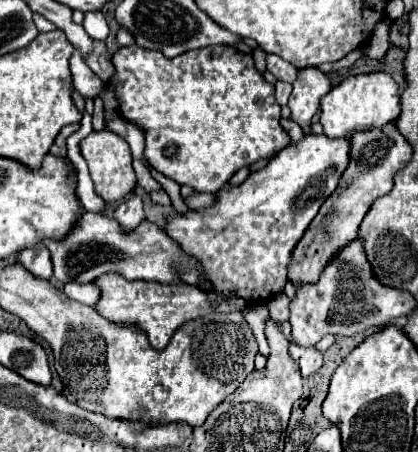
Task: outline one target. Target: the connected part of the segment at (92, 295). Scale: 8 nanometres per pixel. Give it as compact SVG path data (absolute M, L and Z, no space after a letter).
M67 282L65 284L65 292L71 300L77 300L81 304L87 306L95 306L97 300L101 298L101 290L95 282L87 282L87 284L79 284L79 282Z

